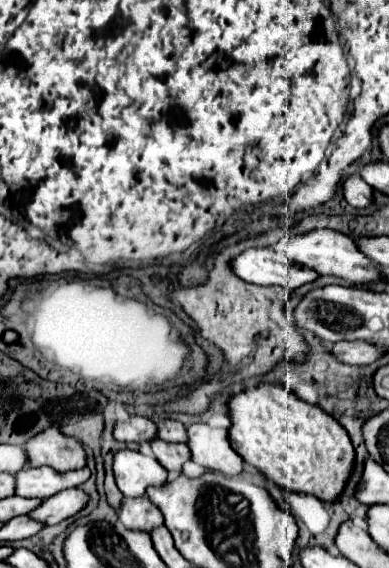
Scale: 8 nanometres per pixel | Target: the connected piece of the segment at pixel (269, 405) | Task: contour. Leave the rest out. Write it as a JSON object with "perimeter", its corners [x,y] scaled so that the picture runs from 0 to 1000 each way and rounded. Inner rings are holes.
{"perimeter":[[[671,676],[599,697],[594,711],[594,785],[686,845],[702,845],[733,866],[799,870],[825,884],[866,884],[907,835],[913,792],[892,757],[774,701],[743,694],[728,680]]]}

